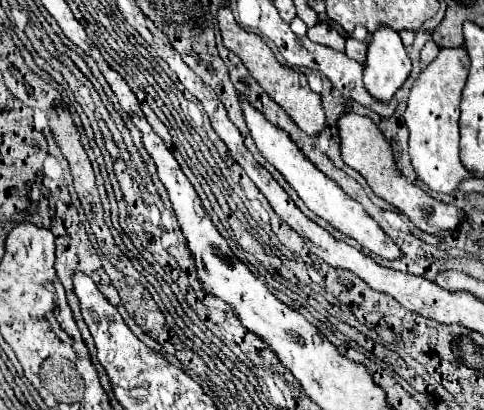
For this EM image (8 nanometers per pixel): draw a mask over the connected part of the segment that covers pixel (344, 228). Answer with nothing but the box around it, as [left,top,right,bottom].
[241,97,401,259]

